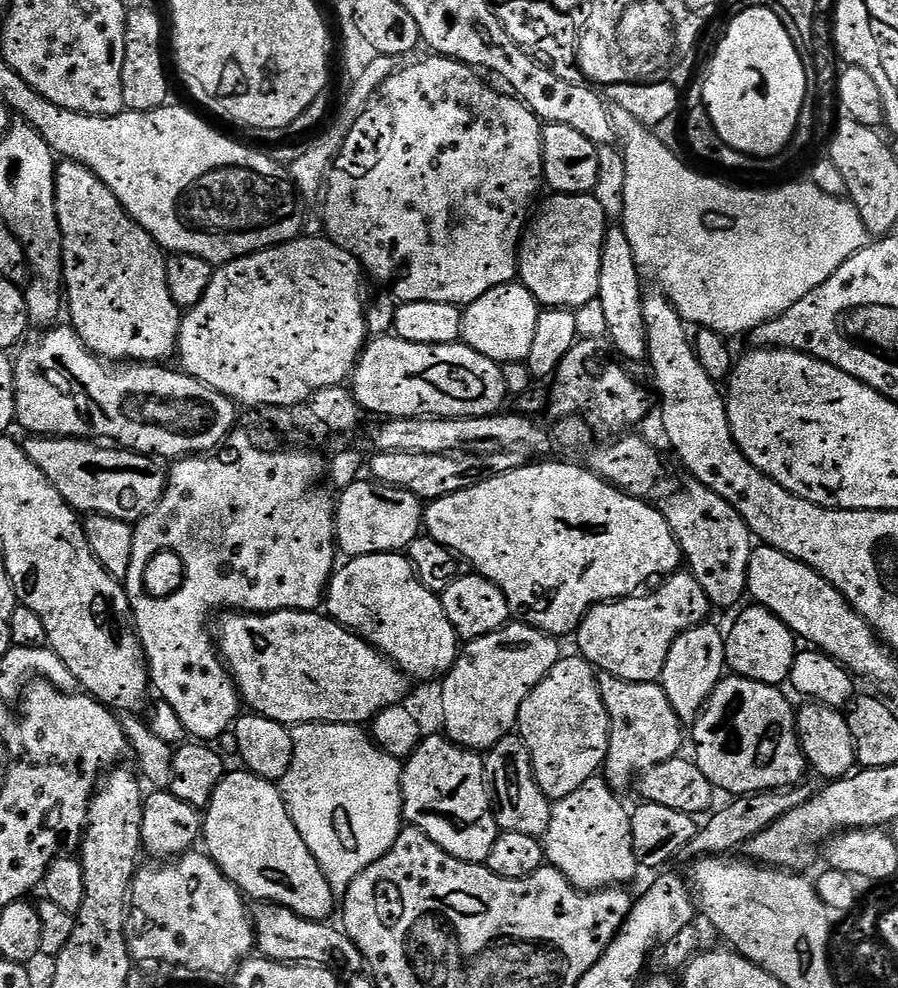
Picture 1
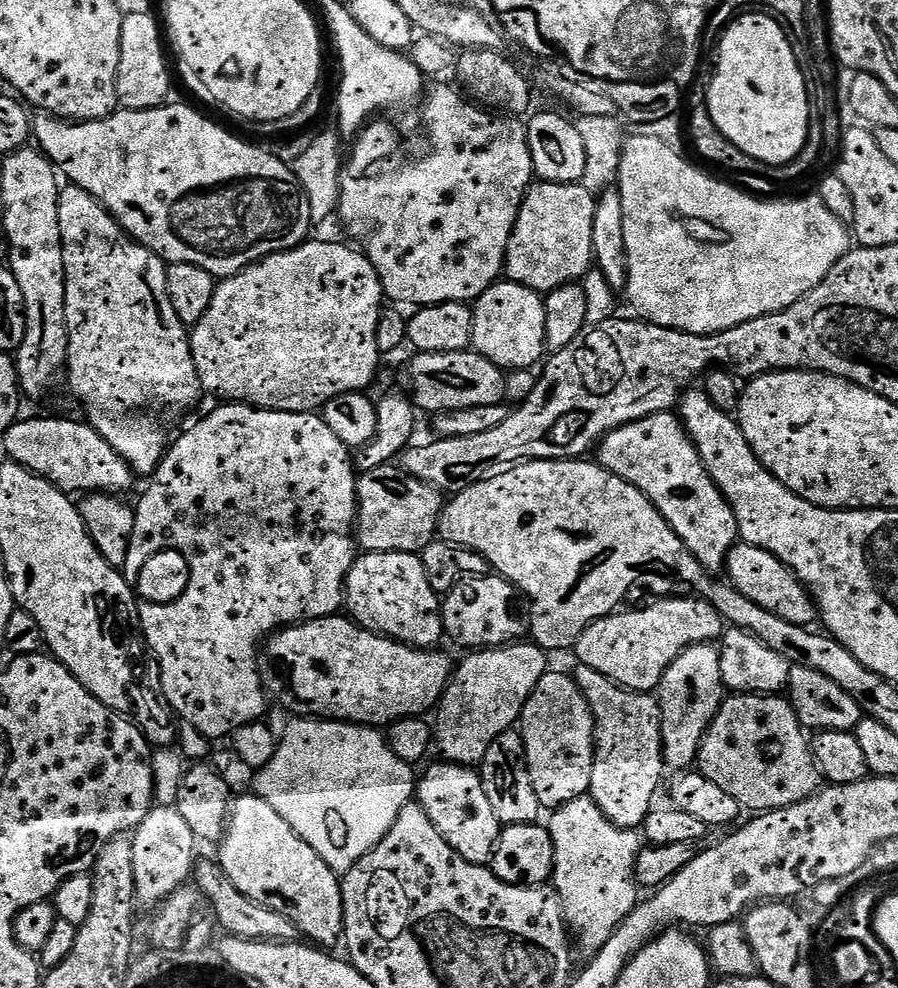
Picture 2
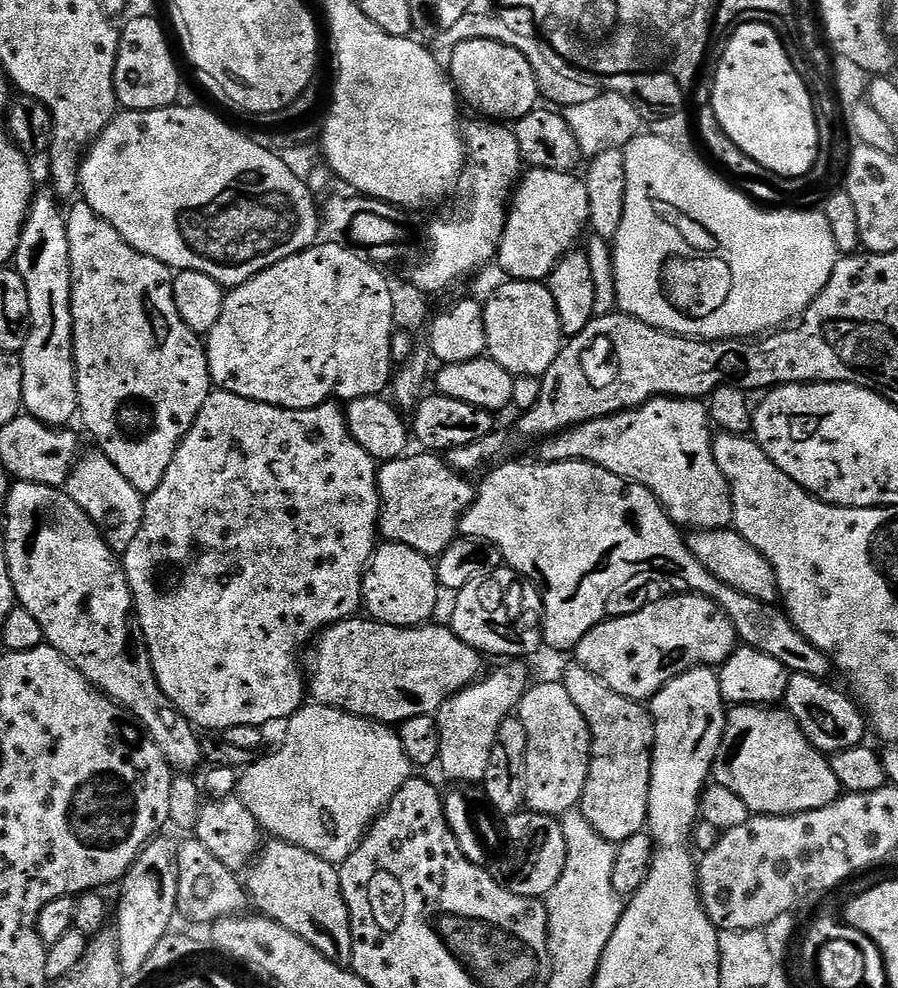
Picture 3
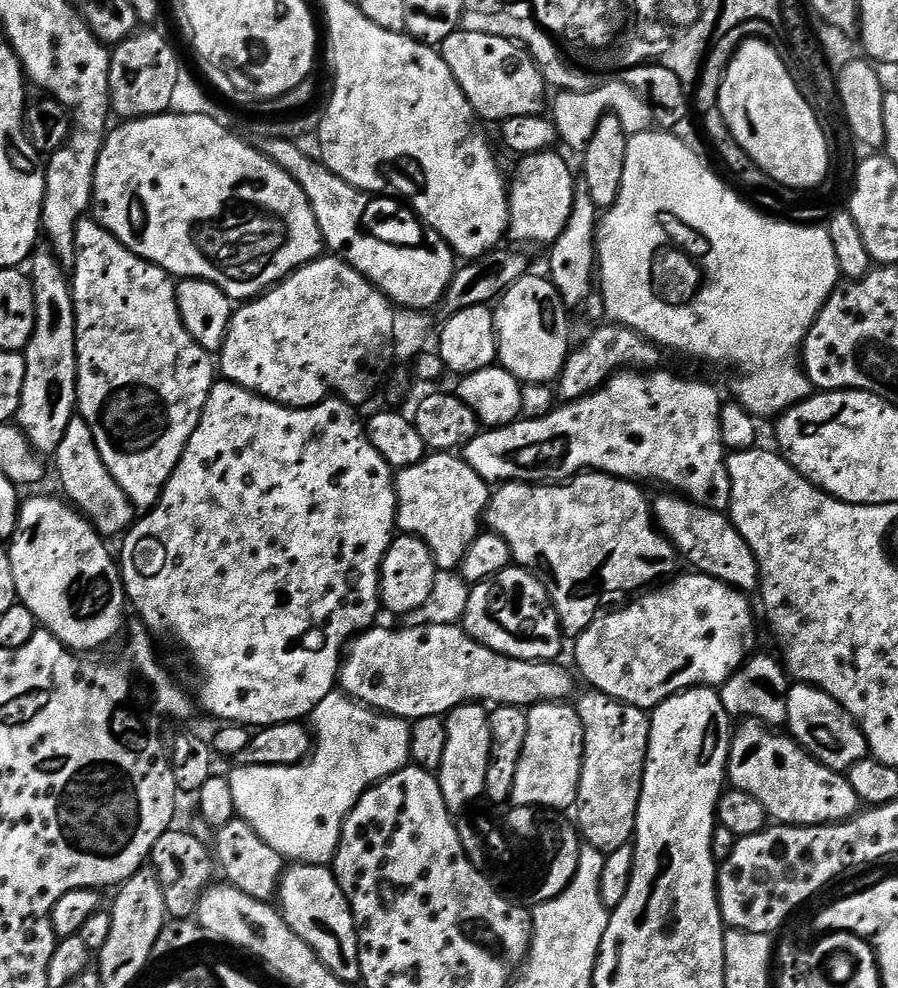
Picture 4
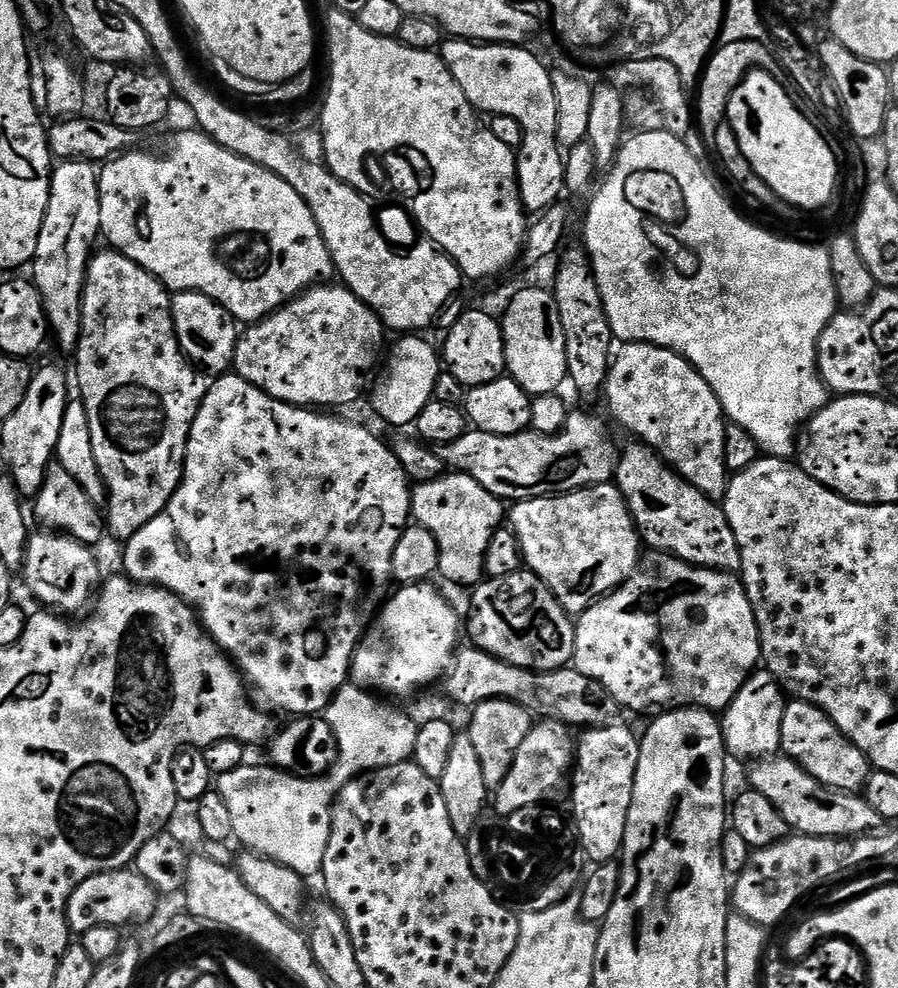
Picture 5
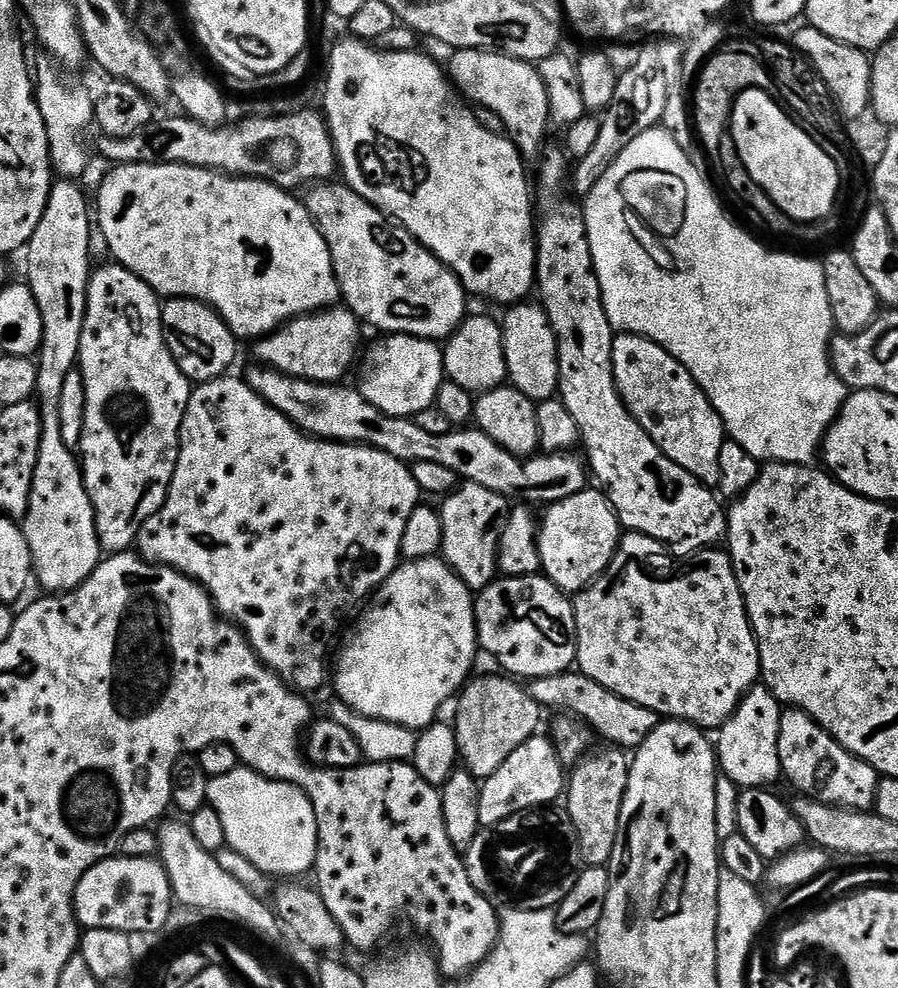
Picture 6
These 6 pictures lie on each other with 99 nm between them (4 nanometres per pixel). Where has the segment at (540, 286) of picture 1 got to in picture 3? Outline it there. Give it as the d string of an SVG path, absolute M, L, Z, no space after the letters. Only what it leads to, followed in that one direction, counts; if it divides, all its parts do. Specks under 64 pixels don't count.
M532 168L523 173L510 201L508 221L500 239L498 265L508 280L547 281L567 252L573 251L589 227L590 198L579 175Z

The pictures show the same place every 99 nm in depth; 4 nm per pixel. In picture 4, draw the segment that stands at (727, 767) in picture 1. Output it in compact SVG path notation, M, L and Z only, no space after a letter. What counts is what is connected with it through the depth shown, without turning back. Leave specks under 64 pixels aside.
M751 718L745 719L744 724L732 733L732 745L728 751L727 779L731 787L738 792L745 792L758 802L762 802L769 817L776 824L797 824L798 826L814 826L815 824L841 824L861 811L862 805L858 794L854 794L854 786L850 786L847 775L835 772L822 762L818 762L803 746L797 744L791 736L780 730L773 730L769 725Z

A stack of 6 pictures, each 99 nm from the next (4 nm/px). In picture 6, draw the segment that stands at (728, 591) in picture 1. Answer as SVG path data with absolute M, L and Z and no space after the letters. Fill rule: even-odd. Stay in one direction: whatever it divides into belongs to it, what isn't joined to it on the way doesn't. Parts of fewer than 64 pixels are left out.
M629 332L617 335L612 341L612 365L616 389L630 414L654 438L654 442L682 470L694 474L703 484L720 483L718 454L726 439L724 420L714 410L708 395L694 382L690 370L678 362L662 346L645 336ZM255 366L246 375L246 383L274 410L278 410L294 426L321 440L335 440L346 444L367 444L411 466L418 462L438 462L454 470L461 481L486 486L508 497L512 502L547 506L570 498L578 490L572 472L560 472L561 457L556 454L537 454L527 459L510 454L498 442L479 430L454 430L450 434L430 434L416 425L415 419L390 417L381 413L355 387L344 388L343 383L315 384L302 378L275 372L272 368Z

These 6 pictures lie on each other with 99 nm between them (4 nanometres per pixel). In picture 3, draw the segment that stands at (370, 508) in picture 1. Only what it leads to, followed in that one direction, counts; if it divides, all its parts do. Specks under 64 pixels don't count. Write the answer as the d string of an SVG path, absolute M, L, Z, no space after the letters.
M405 454L398 460L385 460L379 465L376 481L380 487L380 522L378 532L385 541L410 546L418 554L439 558L458 538L460 519L476 498L477 489L471 479L452 471L447 463L436 454Z

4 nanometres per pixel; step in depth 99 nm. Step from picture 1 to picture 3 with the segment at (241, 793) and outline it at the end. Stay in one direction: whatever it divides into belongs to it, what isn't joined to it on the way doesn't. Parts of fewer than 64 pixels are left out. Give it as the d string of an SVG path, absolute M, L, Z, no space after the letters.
M272 838L263 845L262 851L247 869L246 891L251 903L255 907L257 904L263 915L286 926L290 934L298 934L298 938L310 942L310 946L314 946L330 962L351 965L354 950L352 923L340 889L337 865L318 858L318 854L310 850Z

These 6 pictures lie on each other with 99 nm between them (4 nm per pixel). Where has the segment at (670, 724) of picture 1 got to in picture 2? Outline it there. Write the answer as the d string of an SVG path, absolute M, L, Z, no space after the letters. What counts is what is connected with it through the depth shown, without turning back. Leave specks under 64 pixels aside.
M582 663L575 665L574 679L592 711L596 723L596 761L590 774L588 787L592 801L619 828L639 829L649 812L654 808L652 799L660 788L660 779L666 773L664 762L664 743L662 742L662 710L659 699L650 692L632 692L615 684L606 674L598 674L598 670L590 670L590 666Z

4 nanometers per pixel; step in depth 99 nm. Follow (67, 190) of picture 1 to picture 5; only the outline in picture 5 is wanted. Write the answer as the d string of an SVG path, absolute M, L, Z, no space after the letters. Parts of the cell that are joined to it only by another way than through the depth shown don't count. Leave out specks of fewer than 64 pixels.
M107 250L108 252L100 252L91 257L88 262L88 273L86 274L86 278L84 279L84 301L82 302L82 330L80 331L80 343L76 345L76 350L74 353L74 359L76 359L76 376L74 372L74 380L80 383L80 392L78 392L79 399L84 402L84 409L86 410L86 414L90 418L90 442L94 442L94 462L98 462L98 470L102 474L102 478L104 479L104 485L106 486L106 490L108 491L108 502L106 505L106 528L109 533L112 532L114 535L120 539L120 542L127 542L130 537L134 534L138 534L138 530L142 530L142 526L146 526L146 522L150 522L150 518L154 518L168 505L170 502L170 498L175 494L176 487L180 484L180 479L182 478L182 474L184 473L184 455L186 454L186 446L188 445L188 435L190 434L190 430L192 429L192 423L194 422L194 418L198 414L198 410L200 409L200 403L204 400L204 395L208 393L208 389L210 387L209 381L206 379L193 365L190 363L187 356L185 356L182 349L180 349L180 343L178 342L178 338L176 337L176 331L174 330L174 322L172 321L172 296L170 295L167 288L164 287L163 284L160 283L158 278L154 278L154 274L150 274L146 271L142 266L138 266L138 262L134 262L130 258L126 258L122 255L122 253L115 250Z

